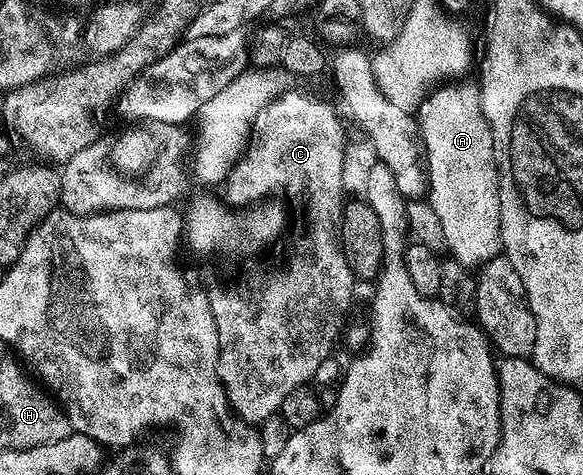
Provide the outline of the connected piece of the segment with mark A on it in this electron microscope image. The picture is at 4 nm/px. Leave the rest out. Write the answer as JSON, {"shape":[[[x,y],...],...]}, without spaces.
{"shape":[[[447,81],[436,86],[418,104],[417,124],[427,169],[427,189],[433,213],[441,221],[445,233],[445,247],[450,258],[469,269],[478,269],[482,263],[500,254],[499,241],[499,178],[493,153],[493,133],[485,121],[479,100],[479,84],[467,81]]]}

